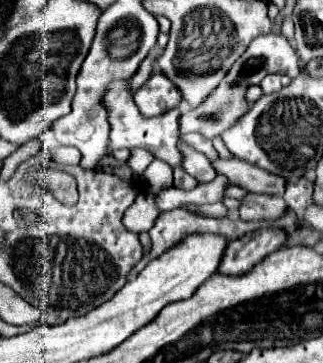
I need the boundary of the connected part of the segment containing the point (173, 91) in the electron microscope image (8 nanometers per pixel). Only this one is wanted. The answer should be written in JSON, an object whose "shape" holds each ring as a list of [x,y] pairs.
{"shape":[[[154,73],[134,95],[134,103],[144,117],[156,117],[158,113],[178,107],[180,101],[180,91],[162,73]]]}

